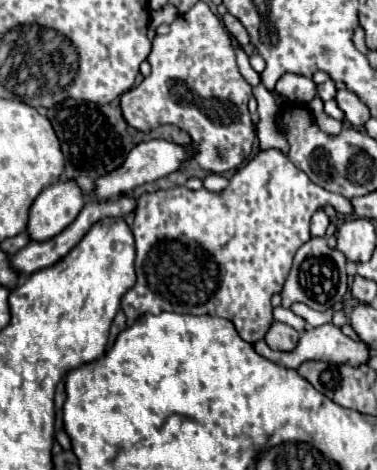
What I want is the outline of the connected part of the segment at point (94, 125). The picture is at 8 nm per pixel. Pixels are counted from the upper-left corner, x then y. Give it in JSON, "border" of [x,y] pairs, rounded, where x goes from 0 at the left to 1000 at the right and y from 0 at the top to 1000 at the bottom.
{"border":[[[178,209],[172,217],[146,221],[146,234],[130,230],[125,251],[135,255],[135,264],[156,289],[156,302],[162,302],[178,379],[236,374],[252,383],[263,374],[294,370],[305,357],[316,357],[326,349],[326,340],[337,336],[347,315],[358,315],[379,298],[438,294],[438,298],[459,298],[469,306],[507,306],[507,289],[496,289],[496,281],[485,281],[480,272],[464,272],[464,268],[422,268],[390,285],[347,272],[326,251],[310,213],[294,221],[263,226],[263,221]]]}

